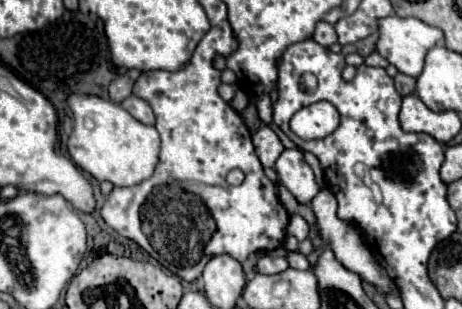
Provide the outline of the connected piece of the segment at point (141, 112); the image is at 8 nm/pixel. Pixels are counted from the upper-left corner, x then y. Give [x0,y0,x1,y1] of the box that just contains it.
[122,94,154,124]

